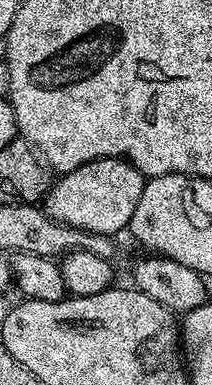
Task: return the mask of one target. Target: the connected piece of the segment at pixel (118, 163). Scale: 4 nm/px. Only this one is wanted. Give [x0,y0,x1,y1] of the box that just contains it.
[45,158,145,237]

